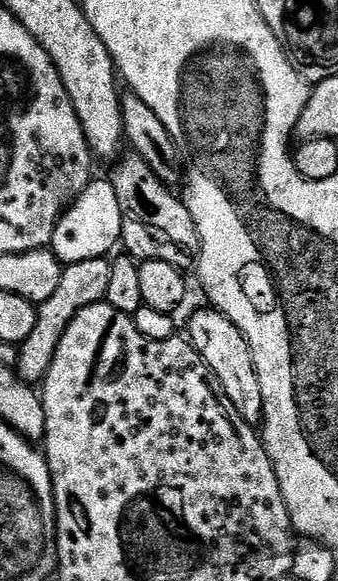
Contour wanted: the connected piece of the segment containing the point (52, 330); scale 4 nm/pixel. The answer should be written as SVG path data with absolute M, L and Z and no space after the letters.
M109 258L80 261L63 266L60 286L56 293L48 297L48 301L37 304L36 326L32 333L18 347L18 376L31 385L41 384L52 365L52 357L56 357L56 345L60 345L60 337L72 325L72 317L80 309L93 303L101 303L108 293L108 281L112 278L111 260Z

